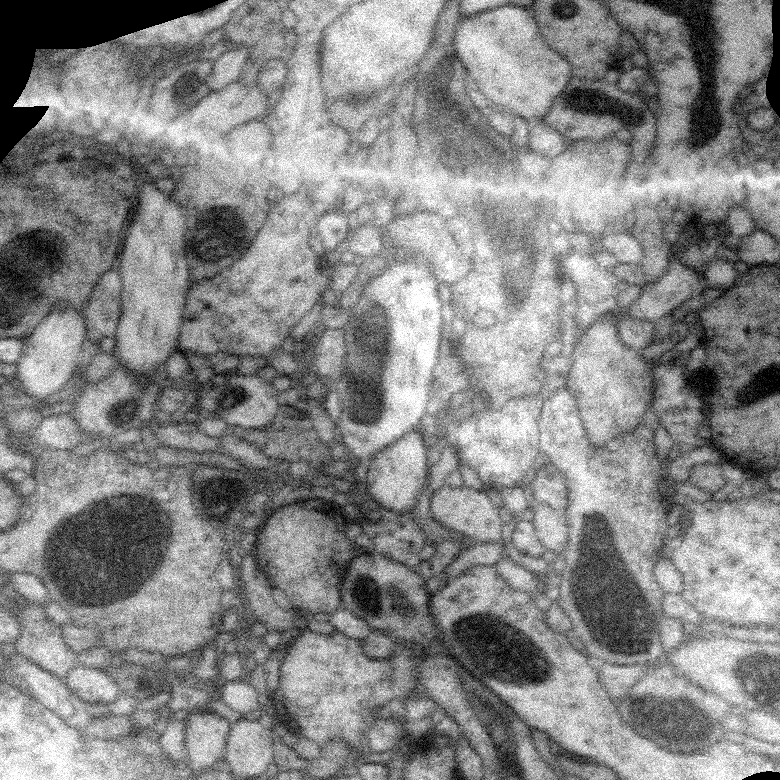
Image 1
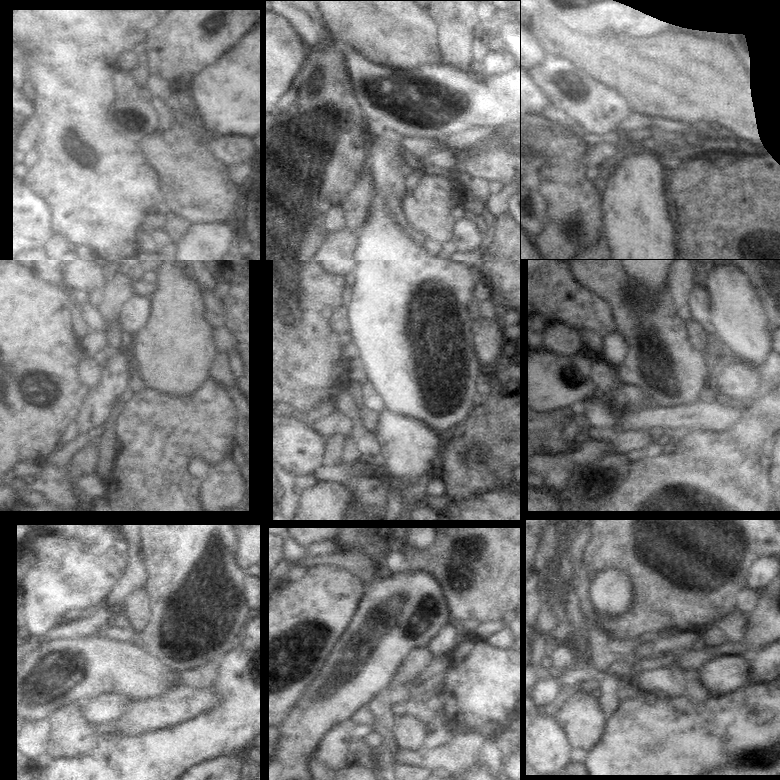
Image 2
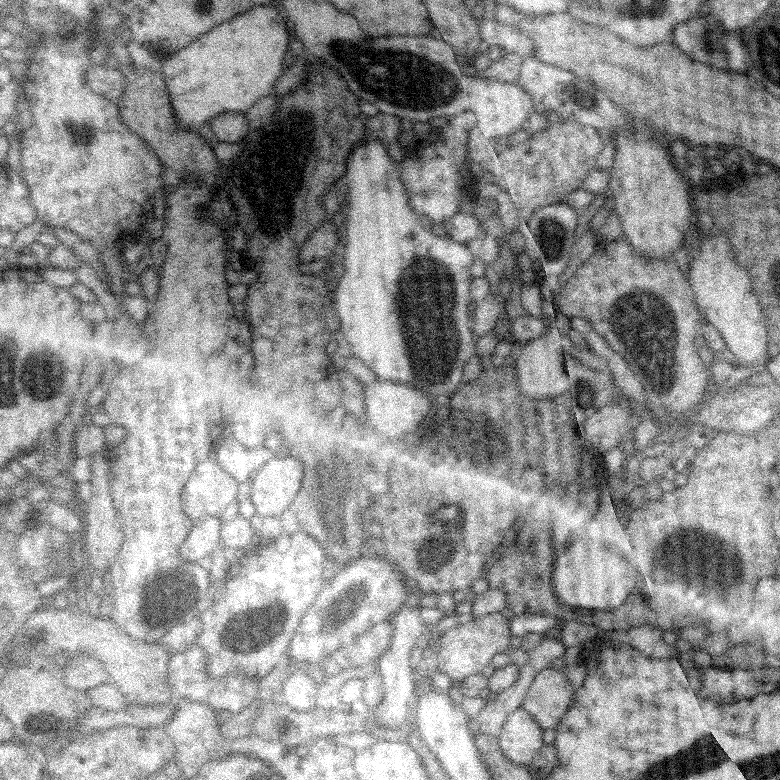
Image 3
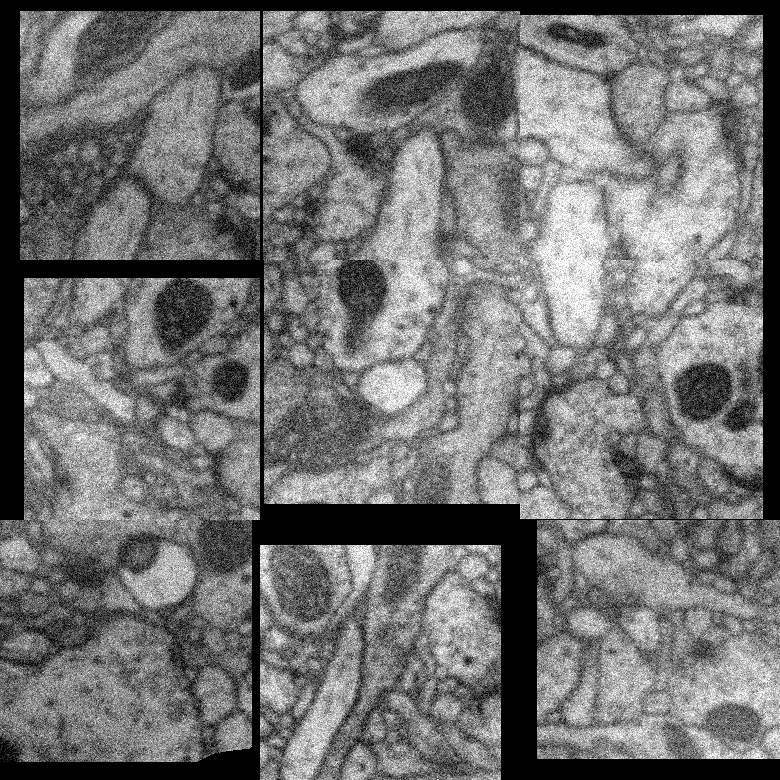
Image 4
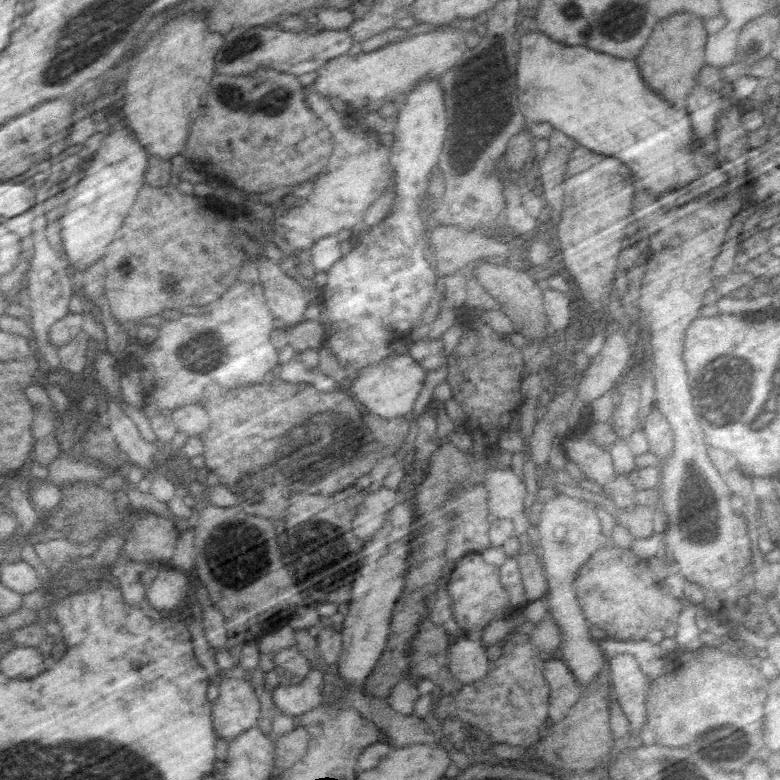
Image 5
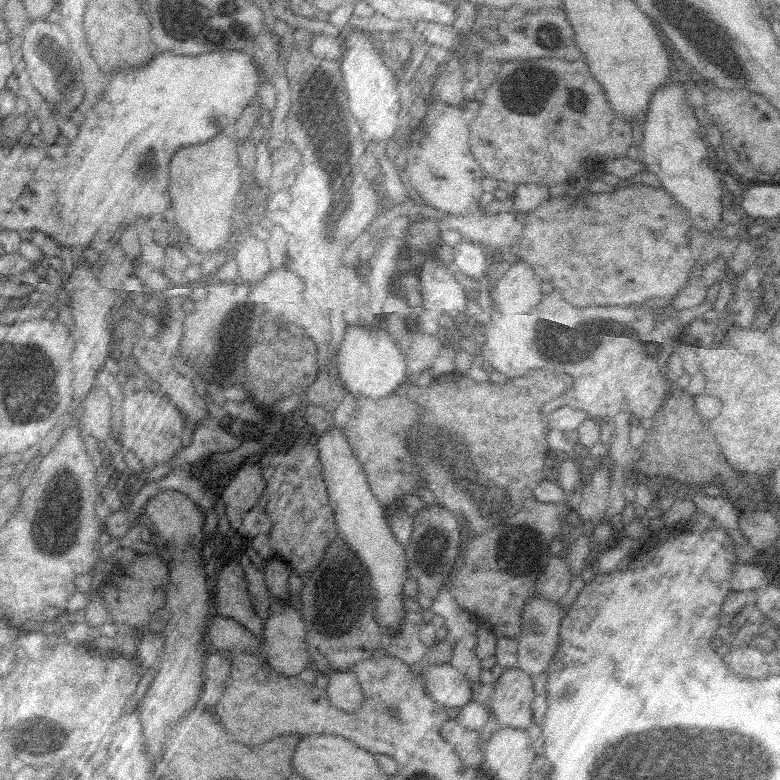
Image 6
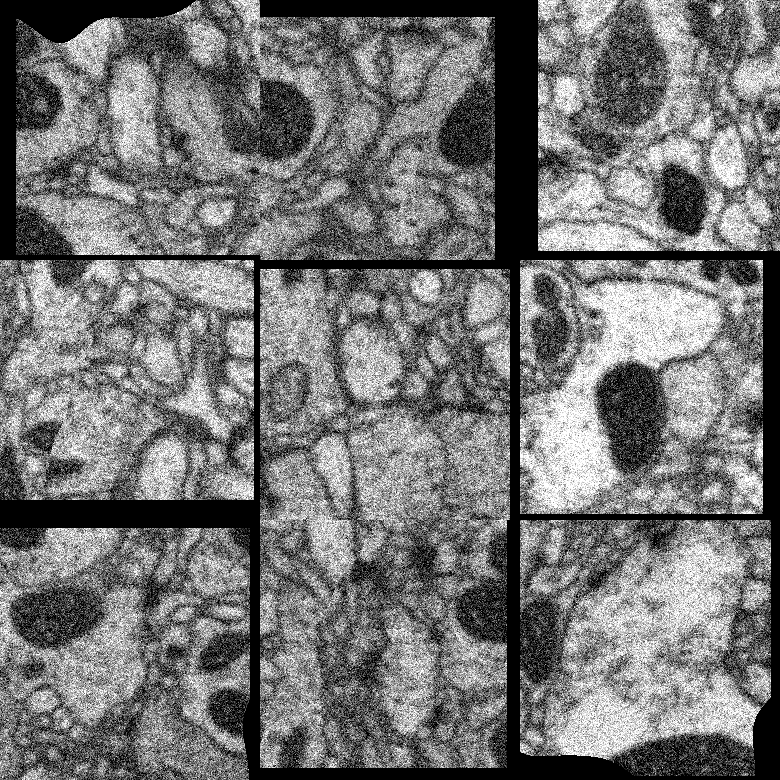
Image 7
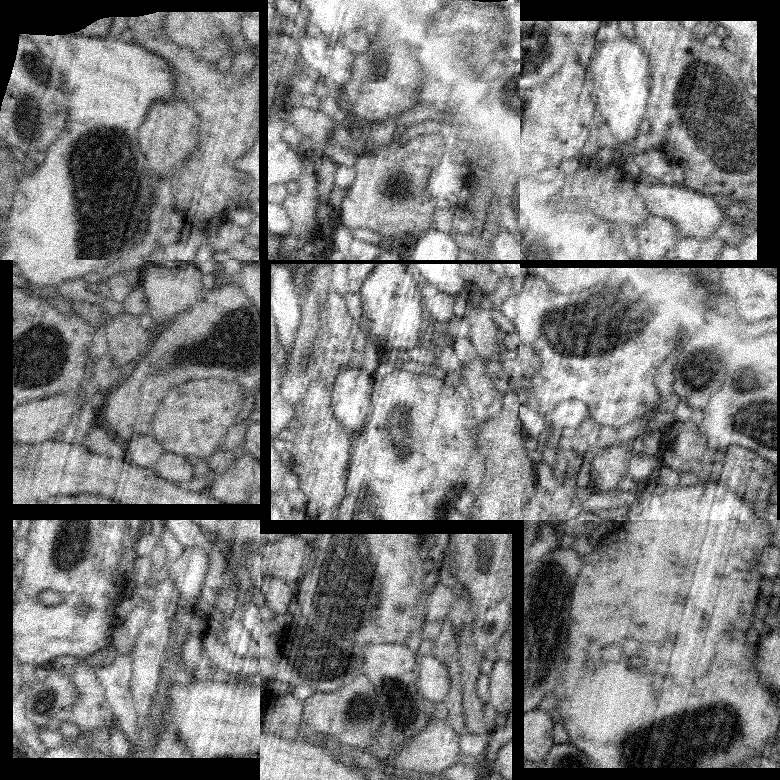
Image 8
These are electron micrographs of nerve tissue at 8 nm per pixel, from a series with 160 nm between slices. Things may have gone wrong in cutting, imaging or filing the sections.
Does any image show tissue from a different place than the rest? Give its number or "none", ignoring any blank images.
none

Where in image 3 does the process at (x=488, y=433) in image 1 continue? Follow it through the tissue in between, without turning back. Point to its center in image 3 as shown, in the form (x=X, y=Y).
(x=250, y=427)

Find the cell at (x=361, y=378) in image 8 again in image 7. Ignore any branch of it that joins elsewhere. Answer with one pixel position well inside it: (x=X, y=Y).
(x=329, y=452)

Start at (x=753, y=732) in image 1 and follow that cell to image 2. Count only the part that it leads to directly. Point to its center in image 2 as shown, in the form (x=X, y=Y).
(x=34, y=737)

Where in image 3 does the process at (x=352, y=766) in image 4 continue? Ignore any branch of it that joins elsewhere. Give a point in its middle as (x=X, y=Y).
(x=398, y=681)

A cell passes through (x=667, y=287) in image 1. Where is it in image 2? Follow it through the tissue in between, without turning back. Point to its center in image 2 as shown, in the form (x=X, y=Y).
(x=81, y=273)

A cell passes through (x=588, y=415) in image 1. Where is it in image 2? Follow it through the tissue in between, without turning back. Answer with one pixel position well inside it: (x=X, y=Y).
(x=173, y=353)

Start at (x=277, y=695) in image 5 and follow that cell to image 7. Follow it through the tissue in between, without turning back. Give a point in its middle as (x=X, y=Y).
(x=726, y=156)

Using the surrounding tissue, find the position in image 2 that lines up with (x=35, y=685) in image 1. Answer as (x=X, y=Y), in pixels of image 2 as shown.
(x=764, y=678)

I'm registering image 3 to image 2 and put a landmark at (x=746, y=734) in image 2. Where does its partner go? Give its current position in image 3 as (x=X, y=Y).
(x=736, y=753)

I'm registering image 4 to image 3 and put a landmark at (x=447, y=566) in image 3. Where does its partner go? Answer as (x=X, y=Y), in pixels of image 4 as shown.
(x=296, y=610)

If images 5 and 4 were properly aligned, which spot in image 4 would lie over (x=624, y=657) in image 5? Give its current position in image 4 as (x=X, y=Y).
(x=640, y=636)

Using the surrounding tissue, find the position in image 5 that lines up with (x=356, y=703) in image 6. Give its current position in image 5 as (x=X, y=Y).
(x=403, y=705)

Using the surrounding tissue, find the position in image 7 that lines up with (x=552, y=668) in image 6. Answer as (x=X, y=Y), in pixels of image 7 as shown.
(x=555, y=683)

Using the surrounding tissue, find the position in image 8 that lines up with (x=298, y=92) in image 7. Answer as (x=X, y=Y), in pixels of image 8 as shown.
(x=61, y=330)

